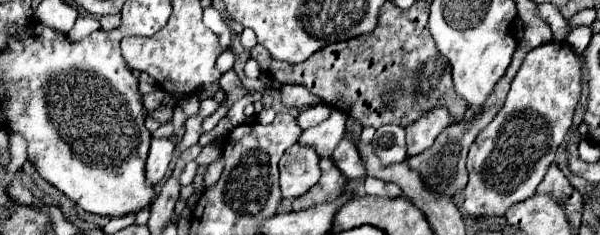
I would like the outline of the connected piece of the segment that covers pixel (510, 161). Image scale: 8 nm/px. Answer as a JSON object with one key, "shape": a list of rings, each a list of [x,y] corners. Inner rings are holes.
{"shape":[[[566,41],[558,43],[546,43],[536,49],[532,49],[518,69],[510,93],[498,111],[498,115],[492,119],[488,127],[480,131],[476,141],[470,147],[468,153],[468,185],[464,189],[464,211],[470,215],[504,215],[506,209],[514,203],[520,203],[534,195],[538,183],[546,175],[546,169],[554,161],[556,149],[564,141],[570,125],[574,109],[580,101],[582,93],[582,59],[572,51],[572,47]]]}

